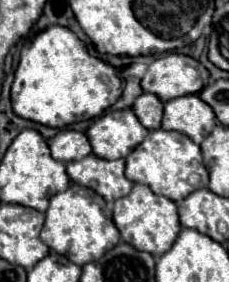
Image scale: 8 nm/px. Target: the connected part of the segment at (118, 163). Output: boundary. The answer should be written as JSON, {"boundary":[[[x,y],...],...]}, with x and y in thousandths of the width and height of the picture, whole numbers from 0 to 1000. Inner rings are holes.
{"boundary":[[[384,550],[349,571],[288,578],[288,613],[323,649],[410,670],[472,720],[550,699],[585,663],[585,649],[541,621],[541,564],[480,571]]]}

